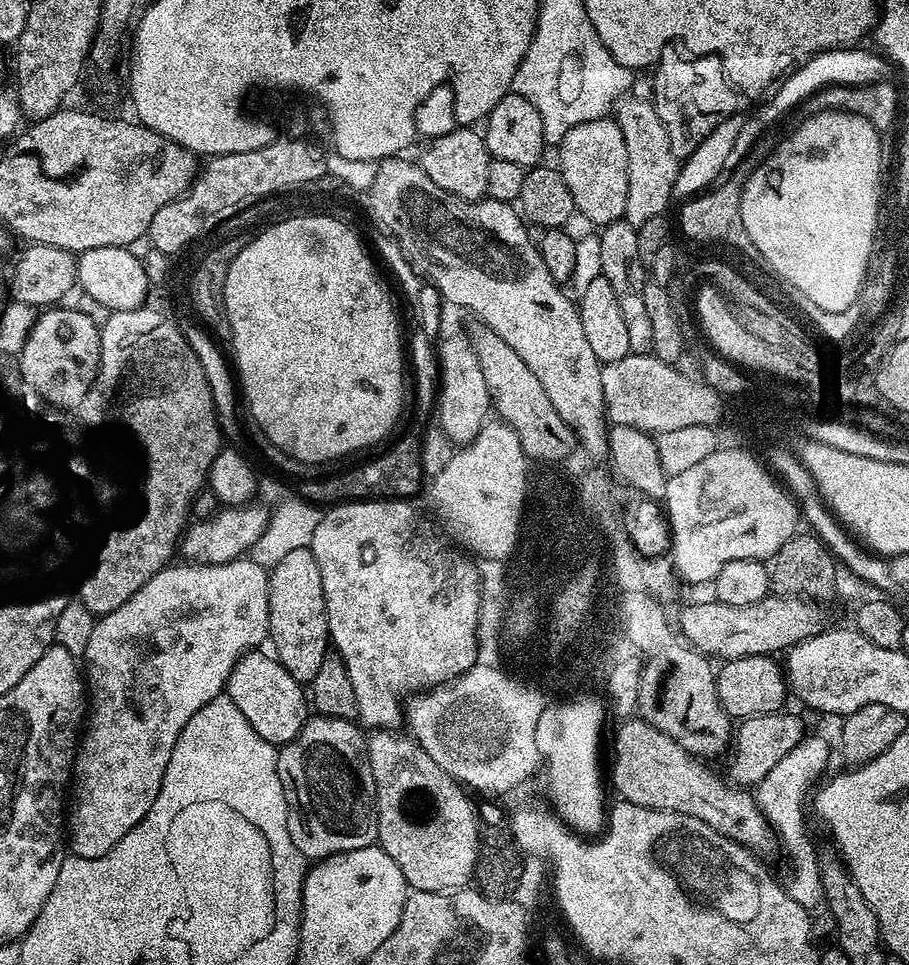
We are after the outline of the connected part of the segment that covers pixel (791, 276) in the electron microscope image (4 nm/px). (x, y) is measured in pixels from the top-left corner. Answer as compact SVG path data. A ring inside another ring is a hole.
M814 112L811 113L772 153L768 156L768 161L765 164L760 164L755 169L754 167L748 173L748 180L744 183L744 189L742 190L742 226L746 226L746 234L750 234L750 242L754 242L754 246L760 252L761 256L766 258L768 267L772 268L777 273L779 279L784 284L793 284L797 288L799 295L812 296L812 300L816 300L816 304L821 304L824 308L828 308L834 311L844 311L848 306L855 303L861 294L861 288L865 282L865 274L862 272L864 268L864 260L868 256L868 240L872 240L872 219L876 216L876 141L882 138L881 133L874 125L866 118L858 118L858 114L850 114L849 112Z

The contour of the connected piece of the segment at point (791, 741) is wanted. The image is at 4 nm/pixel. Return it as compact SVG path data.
M788 710L767 712L761 716L741 719L735 729L730 751L726 756L727 779L736 786L757 786L794 746L798 746L805 736L806 730L804 730L803 722L798 717L791 716Z

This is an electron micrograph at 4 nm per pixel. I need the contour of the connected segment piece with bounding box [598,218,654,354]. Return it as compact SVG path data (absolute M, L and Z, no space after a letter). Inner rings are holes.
M623 218L612 224L605 224L599 229L602 252L601 275L606 278L606 282L610 282L610 286L614 286L614 295L616 295L618 307L622 309L622 319L628 331L630 353L648 354L652 350L654 333L642 294L645 284L649 283L650 276L646 271L646 265L640 261L636 229Z

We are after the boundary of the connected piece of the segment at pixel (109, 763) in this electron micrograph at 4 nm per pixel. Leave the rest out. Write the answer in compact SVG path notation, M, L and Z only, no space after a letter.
M251 558L231 560L228 564L197 564L184 562L181 568L169 566L162 569L154 578L150 578L129 600L120 608L105 616L99 617L93 626L90 642L87 643L82 660L86 665L86 684L90 689L90 715L86 720L86 731L78 744L78 751L74 761L74 783L70 788L70 811L66 816L66 844L71 855L81 856L87 860L102 858L154 806L154 798L158 798L158 790L162 786L162 778L166 774L166 762L170 762L170 754L174 754L174 746L190 718L202 710L213 698L221 695L228 687L234 666L241 656L261 647L260 644L269 639L268 623L270 622L270 606L268 605L268 577L269 569L263 568Z

